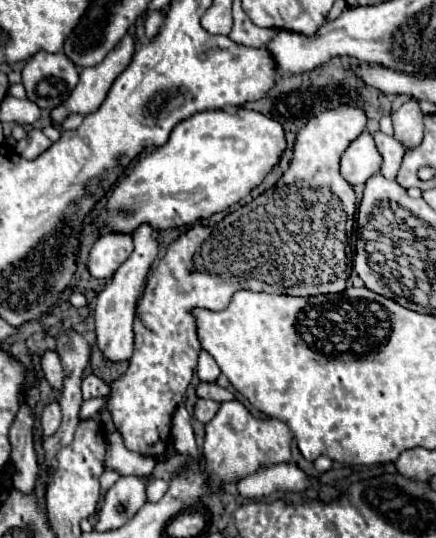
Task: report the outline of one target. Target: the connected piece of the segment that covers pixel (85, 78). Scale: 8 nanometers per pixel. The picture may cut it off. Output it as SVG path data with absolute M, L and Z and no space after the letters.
M124 36L110 54L92 68L84 68L80 72L78 86L70 92L70 98L62 102L62 106L56 106L50 112L50 120L56 124L62 124L62 120L70 114L92 114L102 106L112 82L116 76L130 64L134 54L134 40L132 36Z

